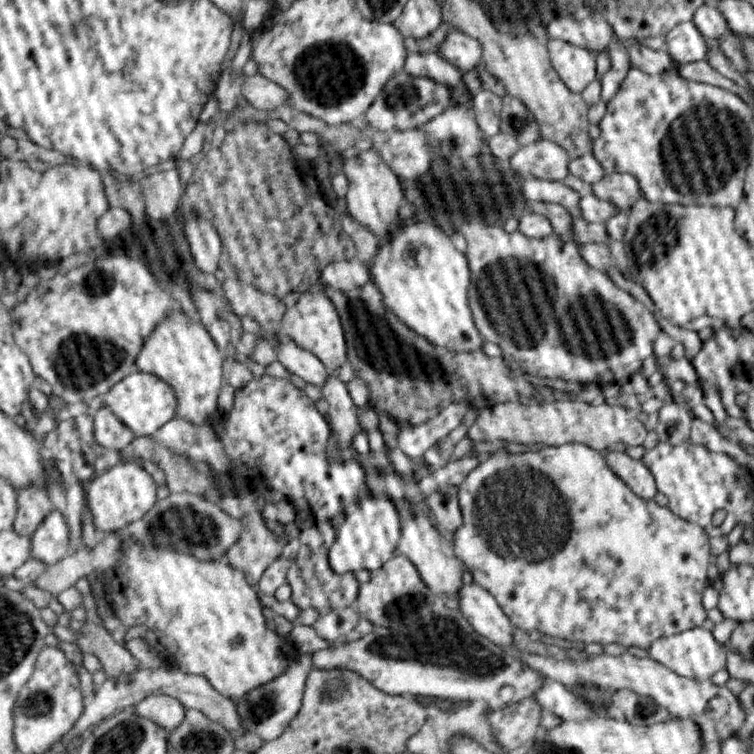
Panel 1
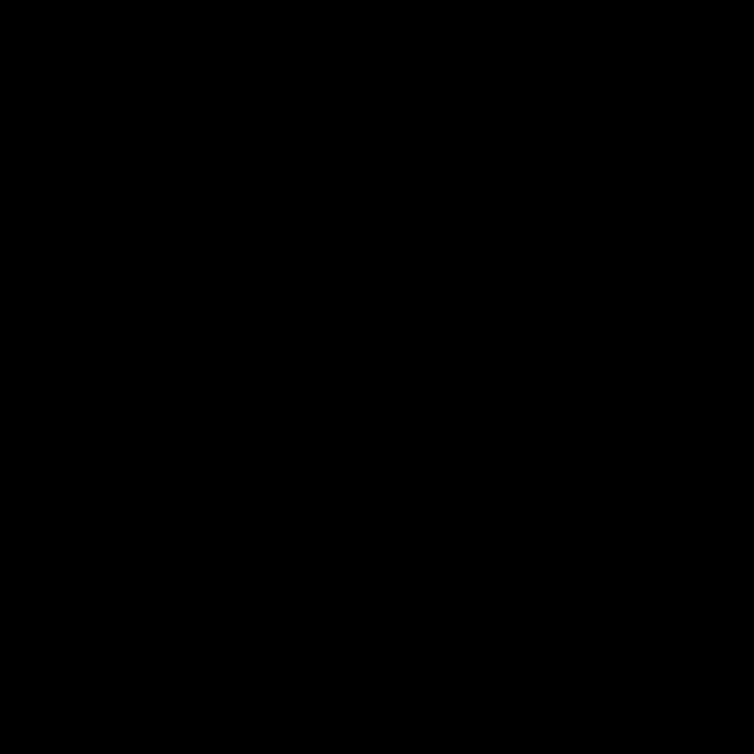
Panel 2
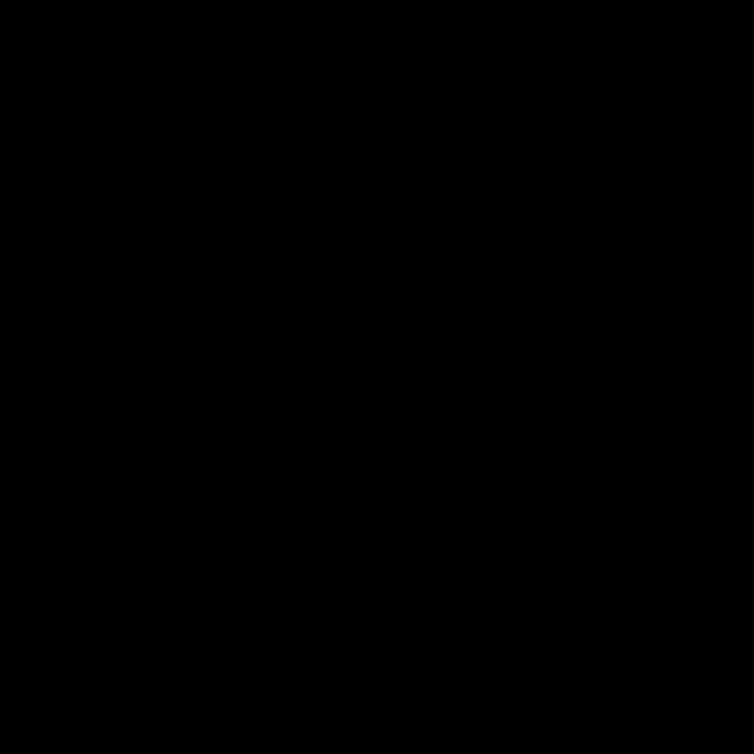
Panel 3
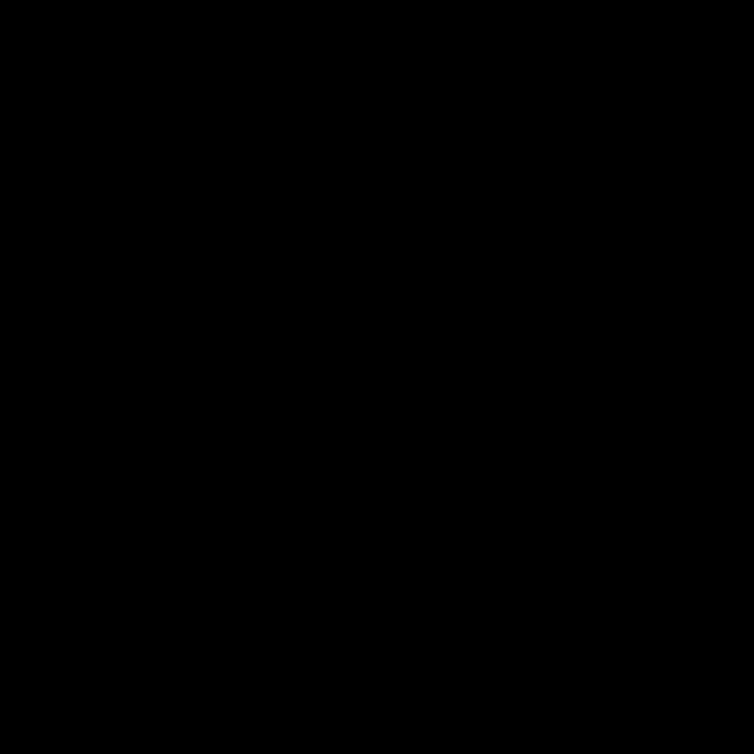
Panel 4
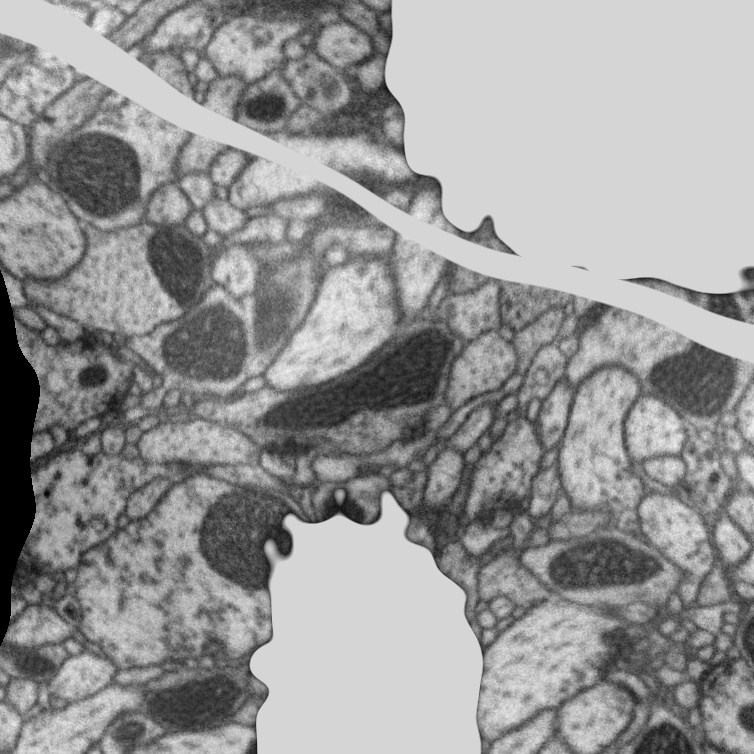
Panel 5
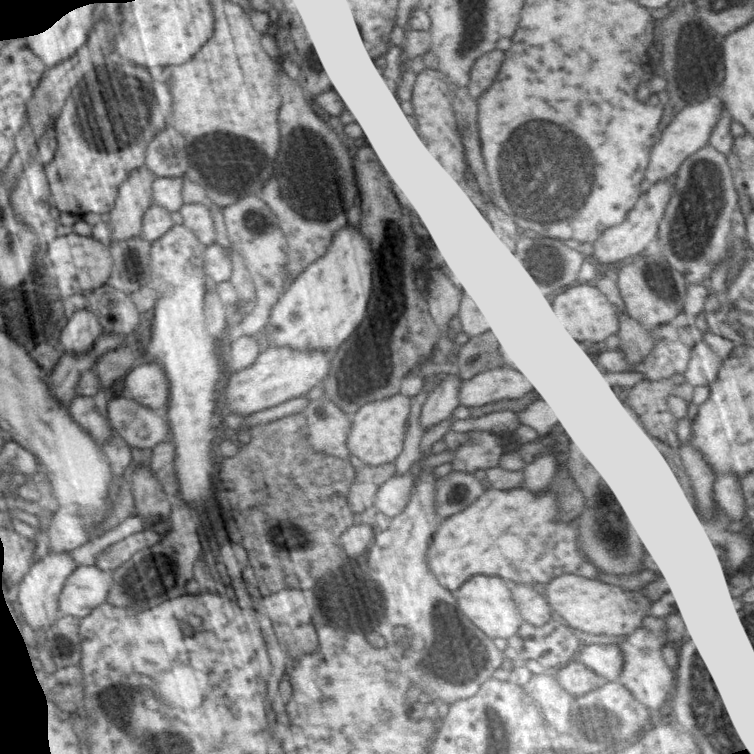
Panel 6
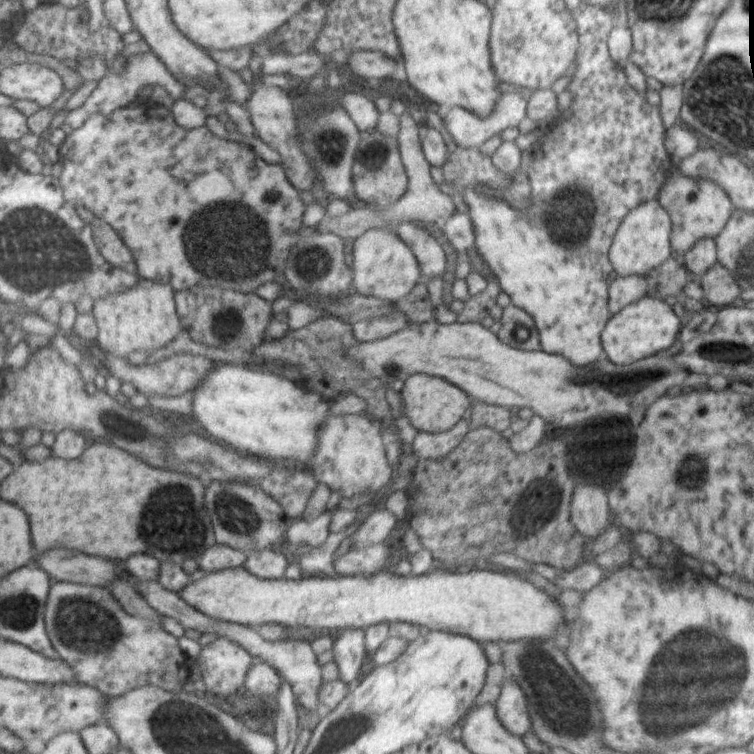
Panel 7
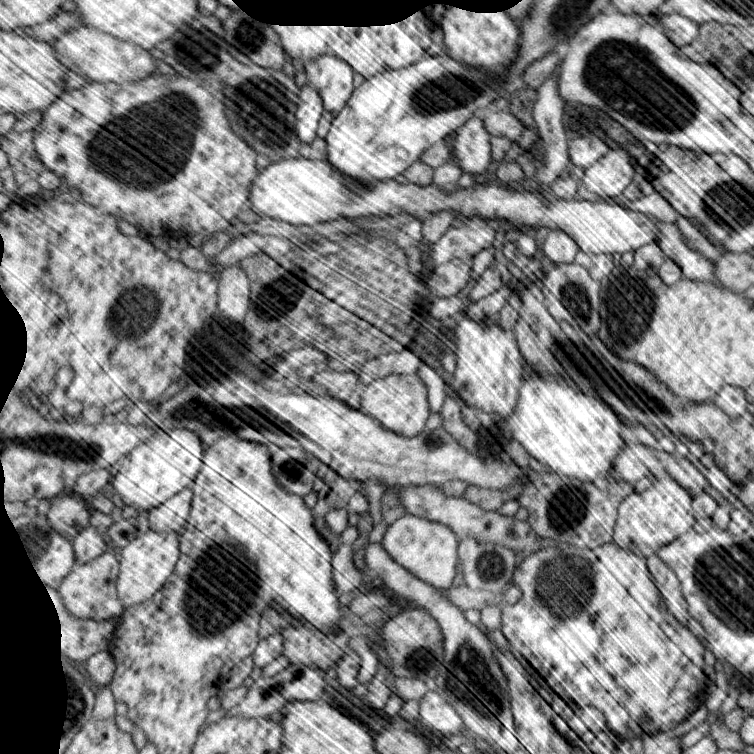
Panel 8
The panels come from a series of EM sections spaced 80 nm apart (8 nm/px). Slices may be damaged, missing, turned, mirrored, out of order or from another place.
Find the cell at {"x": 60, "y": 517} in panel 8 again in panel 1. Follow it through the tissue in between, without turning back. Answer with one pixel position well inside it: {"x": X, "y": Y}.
{"x": 32, "y": 507}

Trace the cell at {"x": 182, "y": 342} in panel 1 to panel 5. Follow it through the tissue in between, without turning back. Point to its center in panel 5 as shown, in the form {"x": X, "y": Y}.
{"x": 593, "y": 460}

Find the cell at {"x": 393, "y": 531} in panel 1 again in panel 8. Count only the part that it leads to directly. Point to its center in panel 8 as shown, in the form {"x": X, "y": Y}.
{"x": 427, "y": 549}

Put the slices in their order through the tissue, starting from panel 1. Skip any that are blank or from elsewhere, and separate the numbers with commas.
1, 5, 6, 7, 8

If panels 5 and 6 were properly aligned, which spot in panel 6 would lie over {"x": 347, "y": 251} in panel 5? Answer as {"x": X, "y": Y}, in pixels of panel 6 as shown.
{"x": 254, "y": 324}

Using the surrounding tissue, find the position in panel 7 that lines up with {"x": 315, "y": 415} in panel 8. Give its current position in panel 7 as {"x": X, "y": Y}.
{"x": 508, "y": 383}

